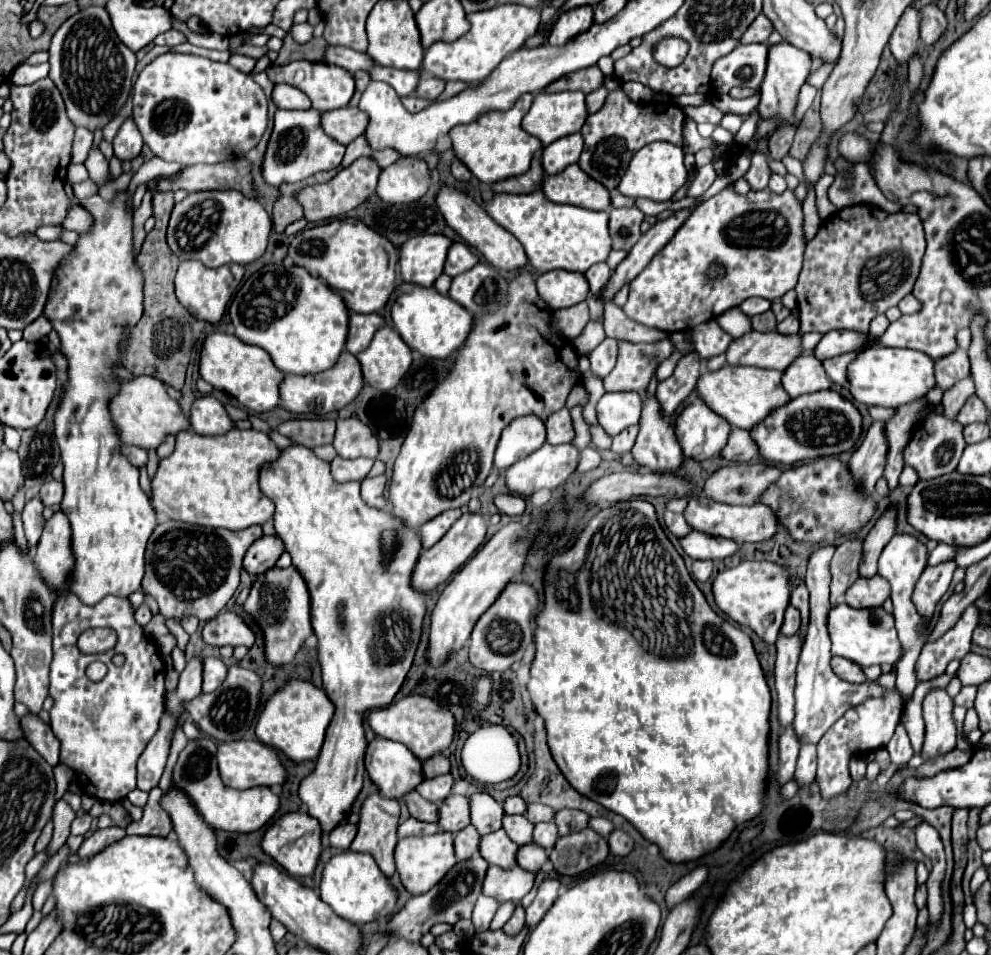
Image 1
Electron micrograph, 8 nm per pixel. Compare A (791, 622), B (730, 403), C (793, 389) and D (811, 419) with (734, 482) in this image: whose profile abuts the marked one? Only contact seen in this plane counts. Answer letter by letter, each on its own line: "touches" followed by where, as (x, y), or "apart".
A: apart
B: apart
C: apart
D: touches (773, 463)

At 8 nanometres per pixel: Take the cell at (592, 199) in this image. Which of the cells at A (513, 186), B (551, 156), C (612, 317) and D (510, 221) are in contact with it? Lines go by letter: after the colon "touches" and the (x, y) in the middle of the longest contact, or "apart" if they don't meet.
A: touches (542, 181)
B: touches (561, 171)
C: apart
D: touches (571, 204)

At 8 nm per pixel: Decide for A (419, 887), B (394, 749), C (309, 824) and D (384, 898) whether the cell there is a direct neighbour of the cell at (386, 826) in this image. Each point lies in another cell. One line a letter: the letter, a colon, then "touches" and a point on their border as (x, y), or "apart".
A: touches (393, 856)
B: touches (387, 797)
C: apart
D: touches (373, 860)

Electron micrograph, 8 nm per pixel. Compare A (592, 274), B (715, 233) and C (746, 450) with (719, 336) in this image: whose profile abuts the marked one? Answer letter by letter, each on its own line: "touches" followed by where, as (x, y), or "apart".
A: apart
B: touches (701, 323)
C: apart

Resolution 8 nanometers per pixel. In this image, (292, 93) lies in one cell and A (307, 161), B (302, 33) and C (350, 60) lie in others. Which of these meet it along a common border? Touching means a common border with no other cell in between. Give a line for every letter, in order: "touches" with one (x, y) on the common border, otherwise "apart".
A: touches (294, 109)
B: apart
C: apart

